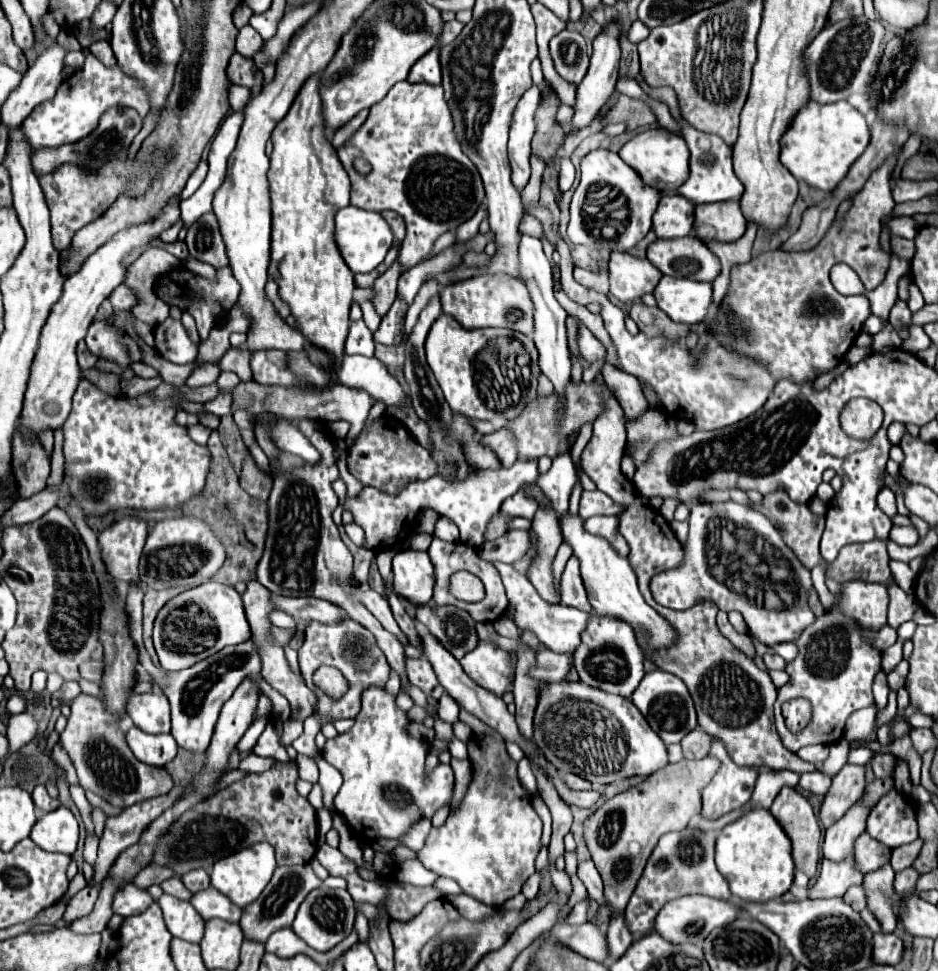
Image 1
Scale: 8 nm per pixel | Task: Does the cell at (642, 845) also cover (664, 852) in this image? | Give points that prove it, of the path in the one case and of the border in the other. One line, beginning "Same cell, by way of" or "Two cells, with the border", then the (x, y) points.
Two cells, with the border (624, 915), (626, 906), (636, 889), (639, 879), (642, 877), (648, 858), (654, 851), (659, 839), (668, 832), (683, 830), (691, 823)

